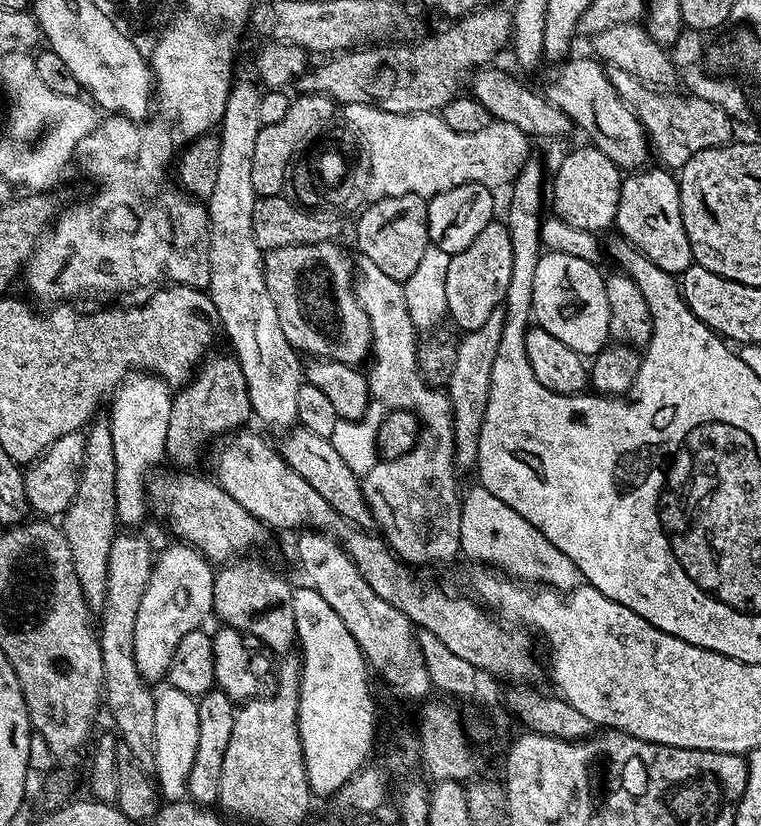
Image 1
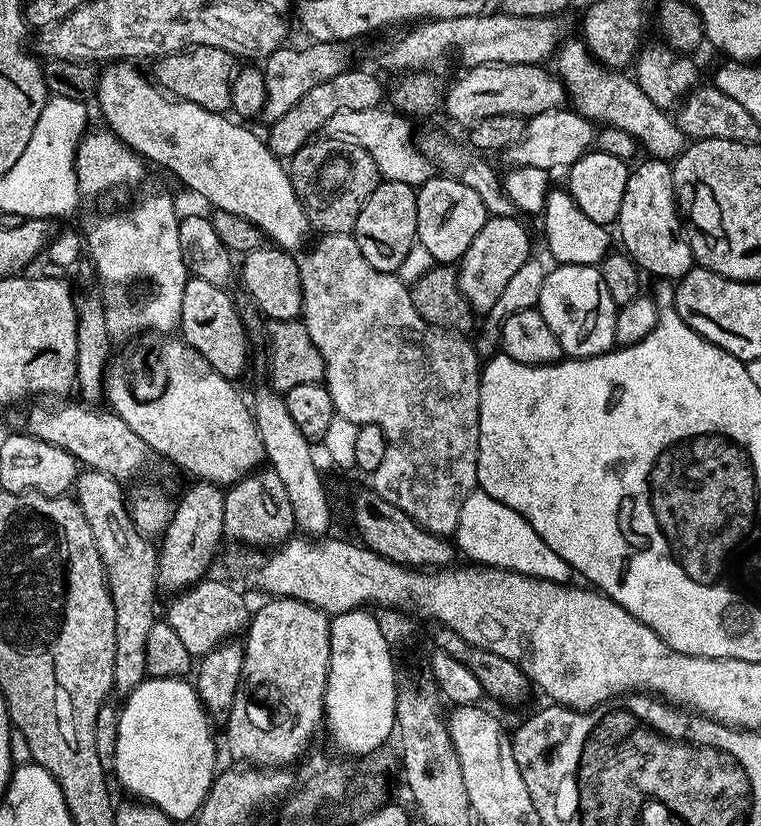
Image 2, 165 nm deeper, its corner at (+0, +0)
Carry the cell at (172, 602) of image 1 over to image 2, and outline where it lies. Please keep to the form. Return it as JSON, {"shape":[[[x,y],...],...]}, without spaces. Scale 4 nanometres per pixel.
{"shape":[[[196,480],[175,501],[168,529],[164,531],[158,544],[158,574],[157,585],[164,588],[168,594],[179,594],[186,588],[205,579],[209,575],[208,567],[212,564],[212,555],[216,552],[220,540],[225,539],[224,505],[225,489],[209,480]]]}

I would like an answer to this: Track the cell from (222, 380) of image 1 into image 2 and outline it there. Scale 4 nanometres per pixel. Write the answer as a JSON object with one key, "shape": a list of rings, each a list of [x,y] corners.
{"shape":[[[189,278],[182,290],[182,318],[178,332],[184,343],[202,354],[214,371],[229,378],[237,378],[248,364],[248,338],[244,334],[240,312],[228,293],[227,287],[219,288],[210,282]]]}

